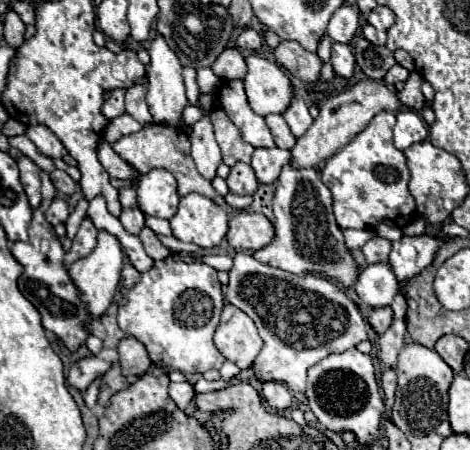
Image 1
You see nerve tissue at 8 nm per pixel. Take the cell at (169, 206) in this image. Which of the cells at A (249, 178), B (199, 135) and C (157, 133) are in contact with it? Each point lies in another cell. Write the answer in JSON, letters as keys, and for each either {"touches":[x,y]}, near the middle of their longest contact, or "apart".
{"A":"apart","B":"apart","C":{"touches":[170,172]}}

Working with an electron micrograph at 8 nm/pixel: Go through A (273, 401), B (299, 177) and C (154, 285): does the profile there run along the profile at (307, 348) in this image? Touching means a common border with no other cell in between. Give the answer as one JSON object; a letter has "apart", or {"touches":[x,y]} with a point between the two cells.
{"A":{"touches":[280,382]},"B":{"touches":[299,274]},"C":{"touches":[223,294]}}

